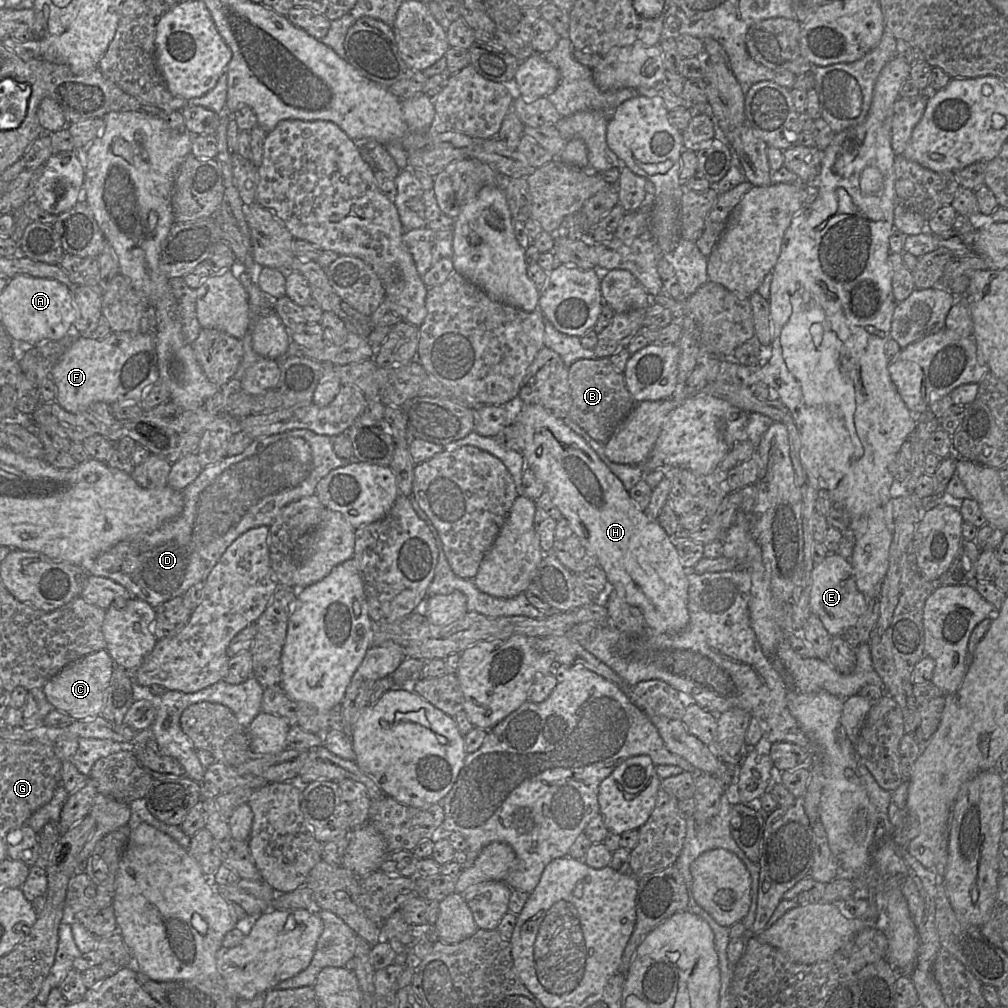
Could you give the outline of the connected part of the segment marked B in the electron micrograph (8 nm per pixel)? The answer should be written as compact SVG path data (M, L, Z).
M609 358L580 359L568 367L572 406L568 417L594 440L605 444L636 402L631 397L623 373L615 370Z

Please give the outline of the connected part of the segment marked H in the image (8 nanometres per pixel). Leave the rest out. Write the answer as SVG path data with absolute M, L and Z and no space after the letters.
M523 403L513 424L519 426L522 438L521 453L526 467L545 484L552 503L568 521L573 534L596 558L597 565L605 572L609 585L621 598L640 609L646 630L668 634L682 631L689 622L688 570L681 564L674 539L667 535L657 521L649 519L638 508L622 482L587 442L565 424L563 419L555 417L541 405Z

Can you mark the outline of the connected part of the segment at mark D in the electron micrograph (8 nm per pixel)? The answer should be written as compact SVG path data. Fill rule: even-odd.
M294 429L280 434L271 436L263 436L255 438L245 448L245 450L235 456L226 456L215 464L203 468L197 478L186 486L182 491L184 506L181 514L165 523L160 527L148 534L138 534L127 540L121 541L114 545L110 550L100 555L92 564L90 569L87 569L88 575L101 576L109 578L116 583L119 583L126 588L132 597L143 600L156 608L160 604L171 600L175 597L183 596L187 590L198 582L204 582L217 564L225 550L229 545L241 534L247 530L259 526L269 526L279 511L291 502L297 501L303 497L311 496L316 492L318 482L324 478L328 473L336 468L346 466L352 462L359 462L354 460L353 455L351 458L340 458L336 455L333 449L333 437L327 435L319 435L307 429Z

